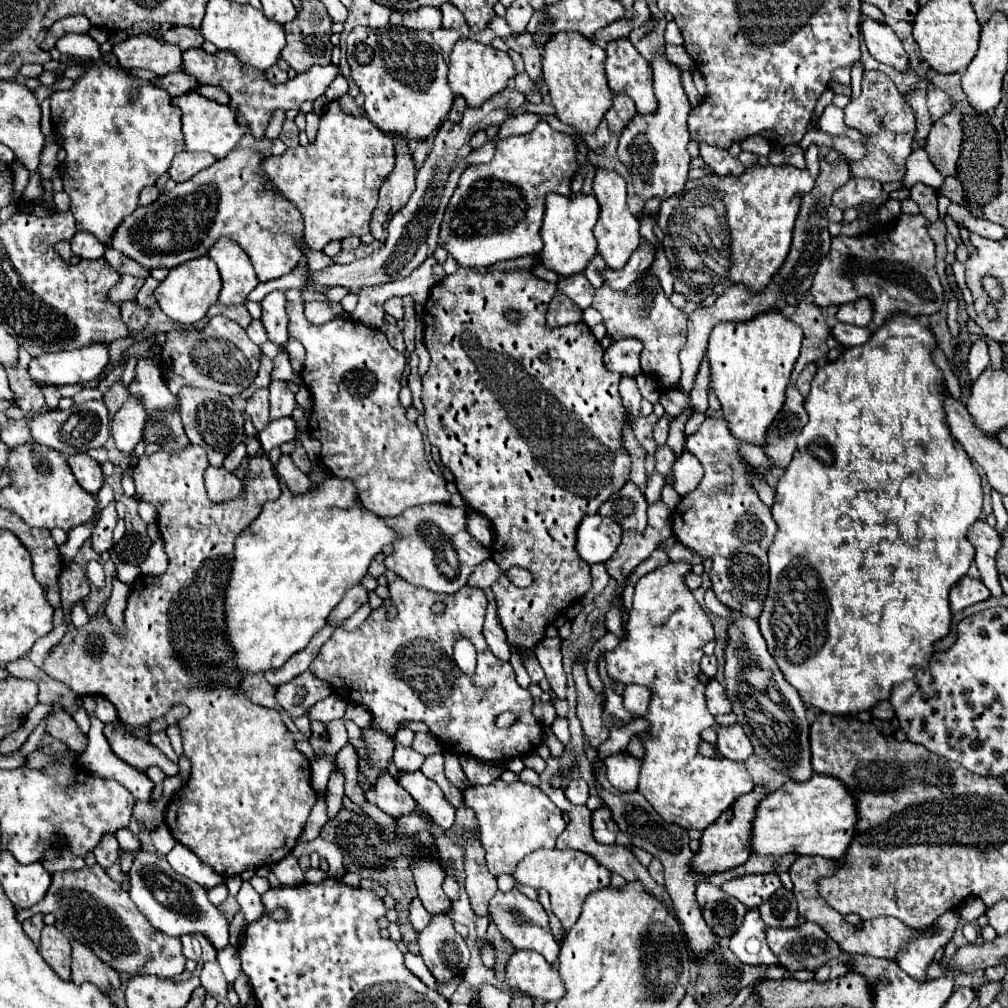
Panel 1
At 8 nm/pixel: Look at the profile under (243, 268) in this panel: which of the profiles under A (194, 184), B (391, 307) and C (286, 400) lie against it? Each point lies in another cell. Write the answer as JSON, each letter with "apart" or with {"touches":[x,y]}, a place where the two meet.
{"A":{"touches":[242,250]},"B":"apart","C":"apart"}

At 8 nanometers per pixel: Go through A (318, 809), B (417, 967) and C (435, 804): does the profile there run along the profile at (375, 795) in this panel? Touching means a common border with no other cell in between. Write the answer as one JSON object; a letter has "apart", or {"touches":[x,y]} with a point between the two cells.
{"A":"apart","B":"apart","C":{"touches":[406,792]}}

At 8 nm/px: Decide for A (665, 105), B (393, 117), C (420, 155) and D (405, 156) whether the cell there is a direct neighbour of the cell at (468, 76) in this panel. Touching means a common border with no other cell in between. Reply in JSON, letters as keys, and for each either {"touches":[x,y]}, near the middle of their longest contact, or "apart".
{"A":"apart","B":{"touches":[447,77]},"C":"apart","D":"apart"}

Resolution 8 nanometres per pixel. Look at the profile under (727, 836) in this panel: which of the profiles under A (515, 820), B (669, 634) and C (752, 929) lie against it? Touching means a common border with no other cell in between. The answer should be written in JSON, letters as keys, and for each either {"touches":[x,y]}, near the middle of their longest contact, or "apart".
{"A":"apart","B":{"touches":[728,807]},"C":"apart"}

